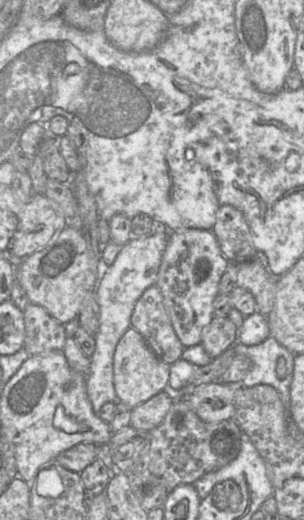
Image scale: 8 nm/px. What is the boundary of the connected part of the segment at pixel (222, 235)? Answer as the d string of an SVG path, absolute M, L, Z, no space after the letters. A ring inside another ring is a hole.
M220 205L211 231L229 263L237 264L254 259L257 250L252 242L250 227L240 210L230 205Z

